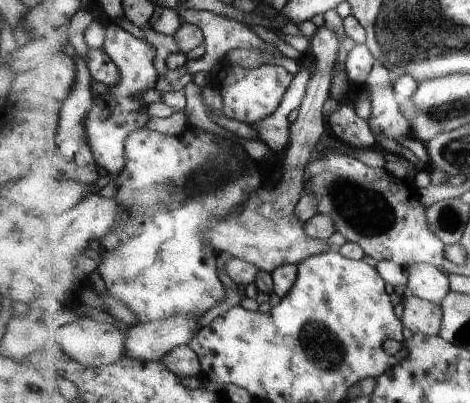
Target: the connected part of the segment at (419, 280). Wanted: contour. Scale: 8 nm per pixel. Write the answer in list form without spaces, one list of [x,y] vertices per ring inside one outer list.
[[[418,263],[409,269],[409,287],[419,297],[442,304],[452,291],[450,274],[439,266]]]

